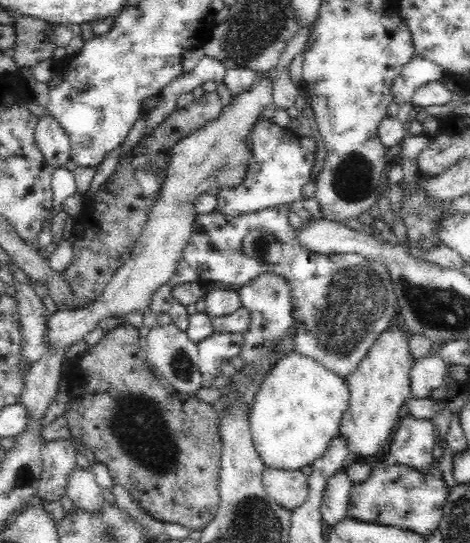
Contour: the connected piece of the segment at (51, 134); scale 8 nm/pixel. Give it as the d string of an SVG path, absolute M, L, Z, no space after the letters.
M51 115L38 118L34 139L46 162L55 169L70 162L70 138Z

